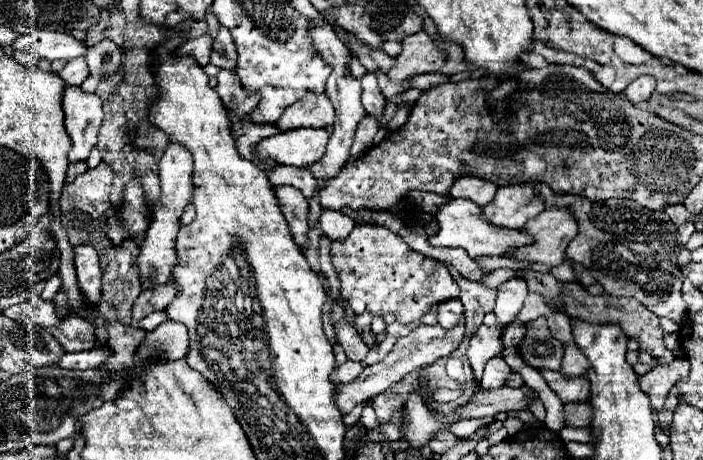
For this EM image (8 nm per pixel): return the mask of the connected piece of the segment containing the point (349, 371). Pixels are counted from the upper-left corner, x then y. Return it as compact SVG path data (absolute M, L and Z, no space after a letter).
M345 361L343 365L339 365L337 367L337 371L335 371L335 377L331 377L331 381L335 381L335 383L351 383L351 381L355 381L361 373L363 373L363 369L367 367L367 363L359 363L359 361Z

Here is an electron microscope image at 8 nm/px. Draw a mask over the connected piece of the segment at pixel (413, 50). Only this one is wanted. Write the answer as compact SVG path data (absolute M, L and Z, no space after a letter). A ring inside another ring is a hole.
M425 31L407 35L401 41L401 53L395 57L395 65L387 71L389 81L403 83L413 75L435 73L443 67L445 53L441 53Z

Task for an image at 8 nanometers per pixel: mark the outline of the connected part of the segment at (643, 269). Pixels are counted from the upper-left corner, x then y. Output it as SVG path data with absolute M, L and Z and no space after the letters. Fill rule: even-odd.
M533 181L531 185L535 193L543 197L545 209L569 209L577 219L579 233L569 243L567 257L575 263L583 263L597 283L605 287L605 293L635 297L659 317L669 317L675 323L685 321L687 309L681 297L683 273L675 261L683 245L679 243L675 223L669 221L663 211L647 209L633 199L589 201L581 195L555 193L541 181Z

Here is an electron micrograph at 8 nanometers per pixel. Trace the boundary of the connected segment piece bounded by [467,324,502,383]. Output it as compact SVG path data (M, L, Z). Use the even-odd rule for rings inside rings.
M482 324L475 335L471 337L469 347L467 347L467 357L475 375L475 381L481 381L483 375L483 367L485 363L495 357L497 351L501 351L502 334L490 334L484 332L484 324Z

